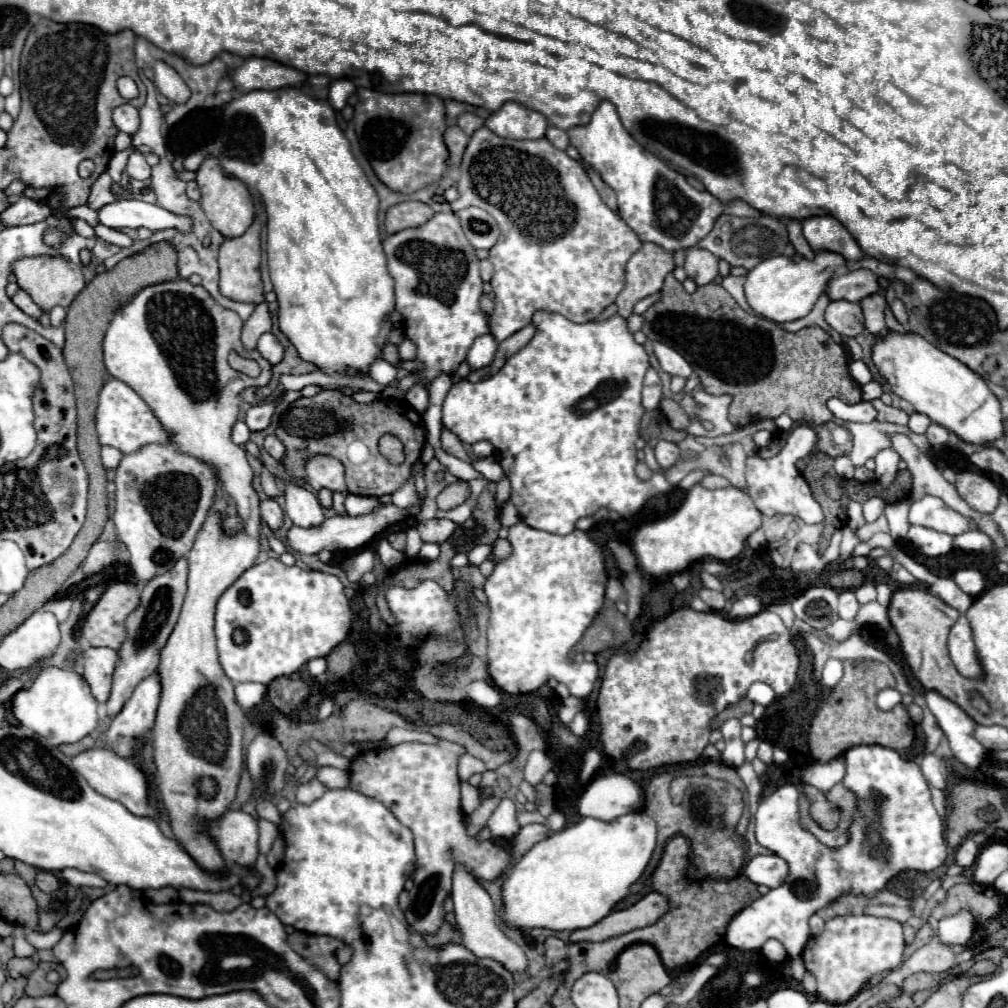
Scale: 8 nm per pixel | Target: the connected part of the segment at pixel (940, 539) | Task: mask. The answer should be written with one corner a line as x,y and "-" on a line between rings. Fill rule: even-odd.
911,526
911,530
907,532
907,540
925,556
941,556
953,548
953,536
927,530
923,526

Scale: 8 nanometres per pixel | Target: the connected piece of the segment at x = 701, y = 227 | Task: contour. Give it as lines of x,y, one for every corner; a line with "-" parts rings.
603,100
597,106
589,124
573,126
567,130
567,134
571,146
579,150
581,158
601,176
609,188
615,190
621,218
639,236
641,242
653,242
665,250
675,252
681,248
691,248
701,238
705,238
719,214
727,212
735,216
759,216
759,212
751,210
751,206
745,202
719,206
711,194
695,190
685,180
685,176
669,168
649,150
643,150
643,146
639,146
635,138
627,134
615,106
609,100

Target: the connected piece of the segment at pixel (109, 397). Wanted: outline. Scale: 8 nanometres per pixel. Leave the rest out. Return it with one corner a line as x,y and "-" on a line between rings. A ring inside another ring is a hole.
111,378
99,392
99,404
95,412
95,426
101,446
113,446
123,454
135,454
147,444
171,444
173,434
159,422
151,408
123,382

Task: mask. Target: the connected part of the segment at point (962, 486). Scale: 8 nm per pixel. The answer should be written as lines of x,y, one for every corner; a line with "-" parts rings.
959,472
955,488
959,496
975,510
983,514
991,514
999,504
1001,488
997,482
989,476
983,476
979,472

